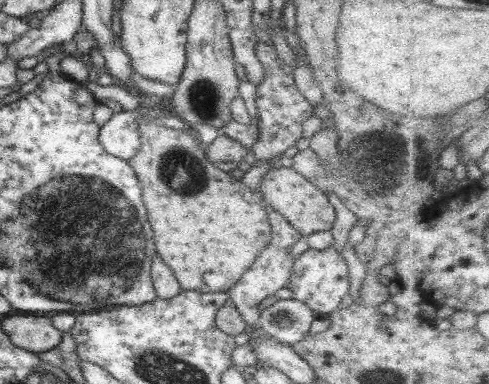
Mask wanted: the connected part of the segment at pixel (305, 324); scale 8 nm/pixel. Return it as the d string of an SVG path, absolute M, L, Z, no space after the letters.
M279 299L262 310L257 326L281 343L290 345L303 340L317 315L301 301Z

